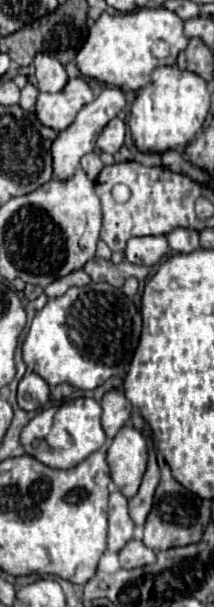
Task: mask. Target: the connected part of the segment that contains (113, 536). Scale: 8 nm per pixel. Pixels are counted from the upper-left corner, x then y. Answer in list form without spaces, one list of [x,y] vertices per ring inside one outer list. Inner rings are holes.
[[[114,490],[108,502],[108,550],[118,552],[130,538],[134,522],[128,516],[128,500]]]

